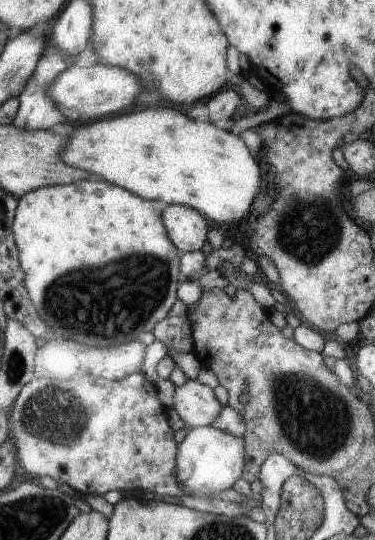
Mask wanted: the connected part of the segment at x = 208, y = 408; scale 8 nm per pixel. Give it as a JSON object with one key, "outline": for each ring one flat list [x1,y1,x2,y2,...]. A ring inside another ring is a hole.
{"outline":[[188,379,175,387,173,409,186,427,210,425,223,407,213,395,213,388,200,384,197,379]]}

